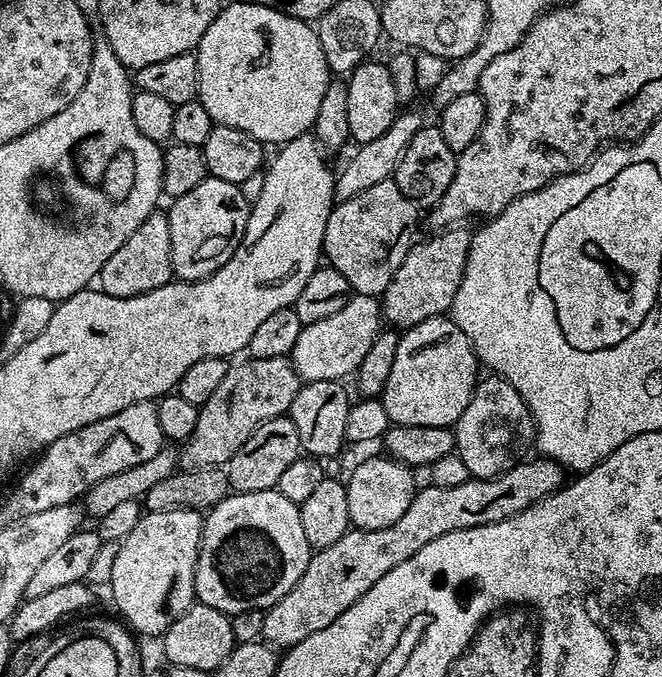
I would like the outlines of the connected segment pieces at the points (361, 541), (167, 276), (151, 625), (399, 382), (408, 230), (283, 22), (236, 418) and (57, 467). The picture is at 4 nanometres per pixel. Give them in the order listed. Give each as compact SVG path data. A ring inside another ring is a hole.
M543 458L532 459L508 468L501 476L471 478L460 486L445 489L421 487L406 514L402 514L394 526L386 526L386 530L352 528L342 534L334 546L313 551L302 578L298 578L298 582L294 582L294 586L264 612L264 643L277 650L294 647L302 642L302 638L310 638L310 634L330 626L330 622L334 622L342 610L350 610L350 606L354 606L354 602L358 602L358 598L362 598L378 578L390 574L394 566L402 566L406 558L414 558L426 542L434 542L434 538L442 538L442 534L450 534L454 530L502 522L564 487L566 469L561 464Z
M157 210L106 258L106 266L102 266L98 277L99 291L110 294L114 298L134 298L138 294L146 294L150 290L158 290L158 286L173 283L172 259L170 258L170 222L163 211Z
M194 508L145 511L140 517L138 526L134 526L134 530L130 530L130 534L126 534L126 538L119 541L117 548L120 549L112 560L108 580L112 583L112 600L116 603L117 610L121 612L119 615L133 633L141 632L144 636L163 637L164 631L178 618L182 618L182 614L186 614L186 610L190 610L192 604L197 603L194 574L203 529L204 516Z
M445 314L434 318L426 318L426 322L418 322L413 328L407 329L398 342L398 350L394 353L394 366L390 369L390 378L386 378L386 386L382 393L382 401L391 423L393 425L401 424L402 426L442 426L443 428L452 428L462 417L462 412L466 410L466 406L471 400L472 392L476 388L478 381L476 368L478 369L478 361L476 352L470 346L470 338L466 338L466 334L462 334L462 330L458 330L458 326L452 321L451 315Z
M395 179L377 182L354 198L339 201L326 218L323 259L350 282L355 295L383 297L386 286L398 274L398 266L402 266L402 258L412 249L416 212L418 205L398 190Z
M258 2L225 3L214 22L210 22L206 34L202 34L194 55L198 62L198 98L206 106L213 125L242 130L265 146L289 144L315 125L318 105L330 83L330 69L326 54L322 54L322 42L318 42L318 34L309 21L287 16Z
M288 356L278 358L244 358L241 364L233 363L229 367L226 378L222 378L218 390L210 394L205 404L199 405L198 426L194 426L194 434L183 441L179 449L179 467L185 468L218 468L226 466L238 450L242 450L242 442L258 430L267 420L291 413L292 403L298 394L302 381L294 370Z
M153 401L126 406L126 410L118 410L118 414L102 418L102 422L90 422L90 426L82 426L82 430L74 430L74 434L66 434L48 445L27 465L28 473L9 494L4 512L8 518L19 518L38 514L38 510L50 510L50 506L79 501L88 489L110 478L110 474L122 474L122 470L154 458L165 444Z

